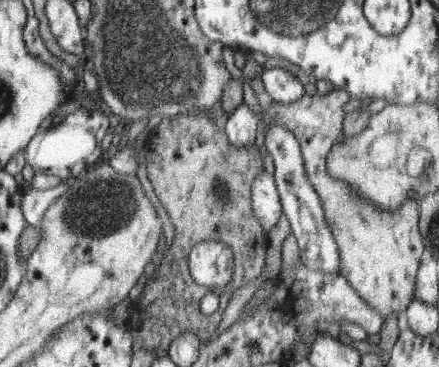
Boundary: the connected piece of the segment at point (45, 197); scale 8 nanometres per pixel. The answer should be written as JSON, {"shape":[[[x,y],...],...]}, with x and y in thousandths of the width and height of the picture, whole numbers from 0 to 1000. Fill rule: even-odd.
{"shape":[[[141,493],[132,507],[118,510],[116,515],[87,518],[75,512],[62,529],[50,531],[46,575],[50,575],[55,597],[59,597],[59,608],[77,619],[91,616],[109,564],[123,556],[128,542],[139,529],[146,529],[155,510],[155,496]]]}

